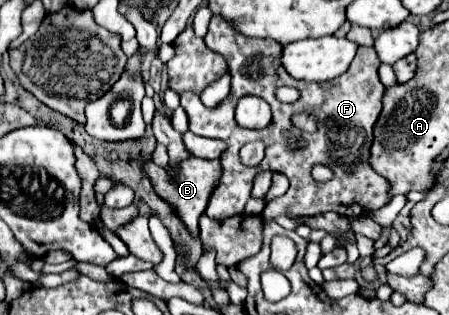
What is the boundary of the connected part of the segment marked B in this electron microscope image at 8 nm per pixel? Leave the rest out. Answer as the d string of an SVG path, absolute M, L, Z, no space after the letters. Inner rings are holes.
M189 157L189 159L181 161L175 169L173 169L173 165L169 165L169 171L165 171L157 163L153 163L153 159L141 161L139 165L141 165L143 173L149 177L155 193L173 207L173 211L177 213L177 217L183 221L185 229L193 237L197 237L199 235L199 217L205 211L209 195L211 195L211 191L215 187L215 181L221 175L219 161L205 161L205 159L199 159L199 157L193 157L193 159Z

